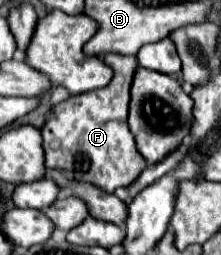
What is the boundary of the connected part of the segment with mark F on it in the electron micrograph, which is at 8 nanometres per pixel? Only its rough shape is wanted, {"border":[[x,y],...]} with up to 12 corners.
{"border":[[136,57],[54,105],[46,167],[114,193],[140,175],[126,123]]}

